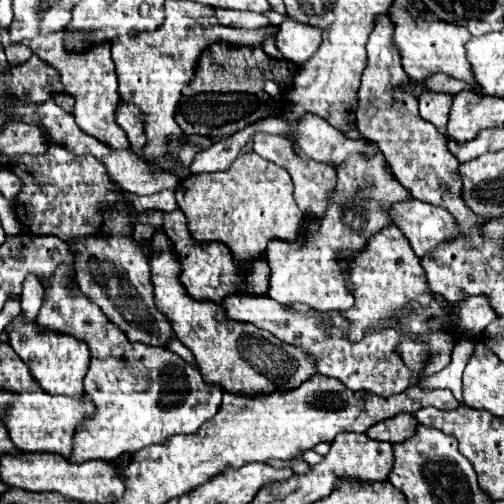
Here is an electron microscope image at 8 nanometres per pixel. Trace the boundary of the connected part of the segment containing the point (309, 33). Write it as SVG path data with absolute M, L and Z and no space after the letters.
M286 16L286 20L280 24L280 32L276 36L276 46L284 54L284 58L304 64L310 60L310 56L316 54L322 42L322 30L300 24Z

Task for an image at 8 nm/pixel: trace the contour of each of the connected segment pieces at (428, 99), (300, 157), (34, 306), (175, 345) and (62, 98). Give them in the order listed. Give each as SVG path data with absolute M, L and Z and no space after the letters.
M424 92L420 94L420 116L426 116L428 122L432 122L440 132L444 132L448 124L448 114L452 108L452 94L436 94L436 92Z
M258 132L252 140L254 140L252 150L256 154L260 154L262 158L272 160L278 166L288 170L288 174L292 176L292 182L294 182L294 200L296 200L298 208L304 212L304 216L322 216L324 214L324 204L326 204L326 194L332 188L334 176L336 176L334 166L330 162L316 162L316 160L308 158L304 152L296 150L294 144L288 138L282 138L282 136Z
M28 274L22 284L22 312L24 316L28 316L28 320L36 318L36 312L40 310L40 304L42 304L42 296L44 296L44 288L38 276Z
M175 338L171 340L168 344L168 348L178 354L182 359L186 360L186 362L195 364L195 358L192 352L190 352L178 339Z
M56 92L56 94L52 94L52 100L54 100L64 112L68 112L68 114L74 112L74 96L70 96L68 92Z

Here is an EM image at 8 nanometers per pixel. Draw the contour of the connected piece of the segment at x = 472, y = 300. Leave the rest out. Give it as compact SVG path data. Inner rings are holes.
M470 296L460 304L460 328L466 334L482 334L488 324L498 316L494 308L490 308L490 300L486 296Z

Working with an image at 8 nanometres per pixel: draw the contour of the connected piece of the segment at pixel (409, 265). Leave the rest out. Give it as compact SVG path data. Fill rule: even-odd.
M396 226L372 236L368 248L364 248L364 252L352 262L350 280L352 290L356 292L356 302L348 312L340 312L346 320L352 320L352 336L364 336L368 328L392 328L392 312L396 312L396 308L402 308L408 300L428 304L432 296L424 280L420 258L412 252L408 240Z

